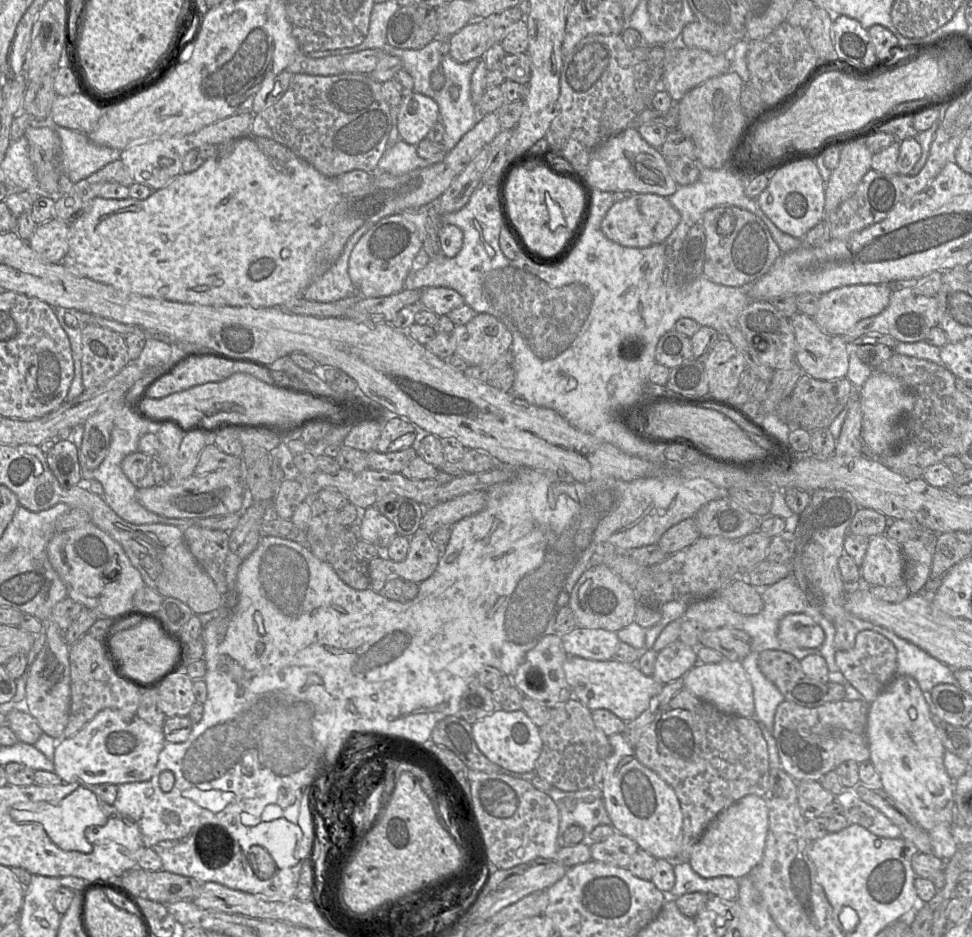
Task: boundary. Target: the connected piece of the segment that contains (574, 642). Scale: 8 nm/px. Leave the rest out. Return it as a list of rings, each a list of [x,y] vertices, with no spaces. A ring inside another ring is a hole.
[[[577,627],[562,636],[562,644],[568,656],[595,661],[611,660],[620,640],[617,633],[603,629]]]

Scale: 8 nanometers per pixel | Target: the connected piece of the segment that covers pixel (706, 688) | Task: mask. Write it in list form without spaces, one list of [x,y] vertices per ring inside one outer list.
[[[724,658],[716,664],[698,663],[684,675],[684,688],[725,714],[755,717],[753,687],[741,661]]]

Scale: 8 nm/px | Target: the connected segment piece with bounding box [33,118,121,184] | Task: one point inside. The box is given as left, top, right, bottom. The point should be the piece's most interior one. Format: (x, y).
(79, 157)

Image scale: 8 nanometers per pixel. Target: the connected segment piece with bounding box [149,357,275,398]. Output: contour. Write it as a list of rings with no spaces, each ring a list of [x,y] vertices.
[[[200,357],[188,360],[173,374],[163,377],[151,388],[149,395],[164,398],[196,385],[222,381],[236,372],[248,373],[268,384],[275,384],[270,372],[259,365],[219,357]]]

